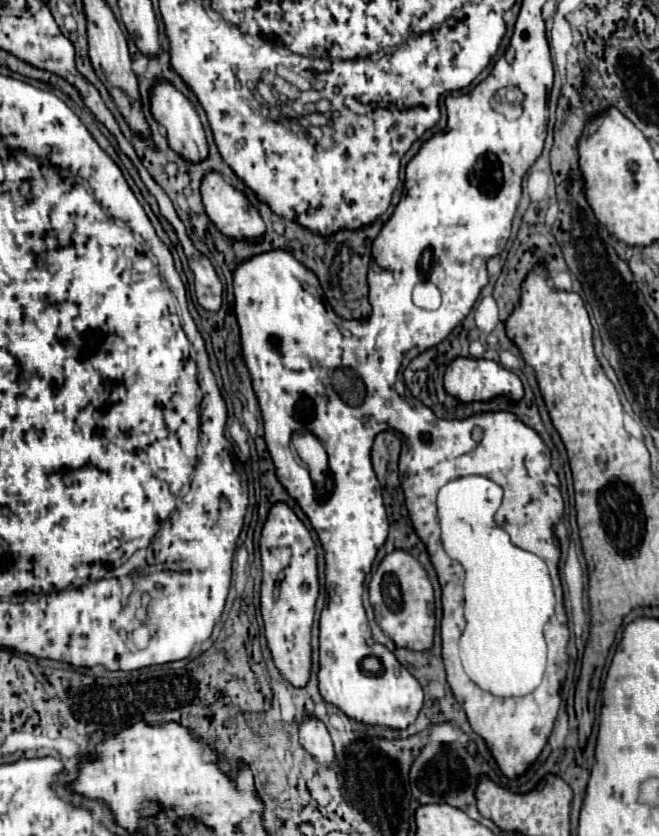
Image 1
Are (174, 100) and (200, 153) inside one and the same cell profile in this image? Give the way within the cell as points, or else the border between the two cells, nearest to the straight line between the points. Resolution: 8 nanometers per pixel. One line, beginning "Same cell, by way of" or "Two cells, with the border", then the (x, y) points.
Same cell, by way of (192, 123), (202, 151)

